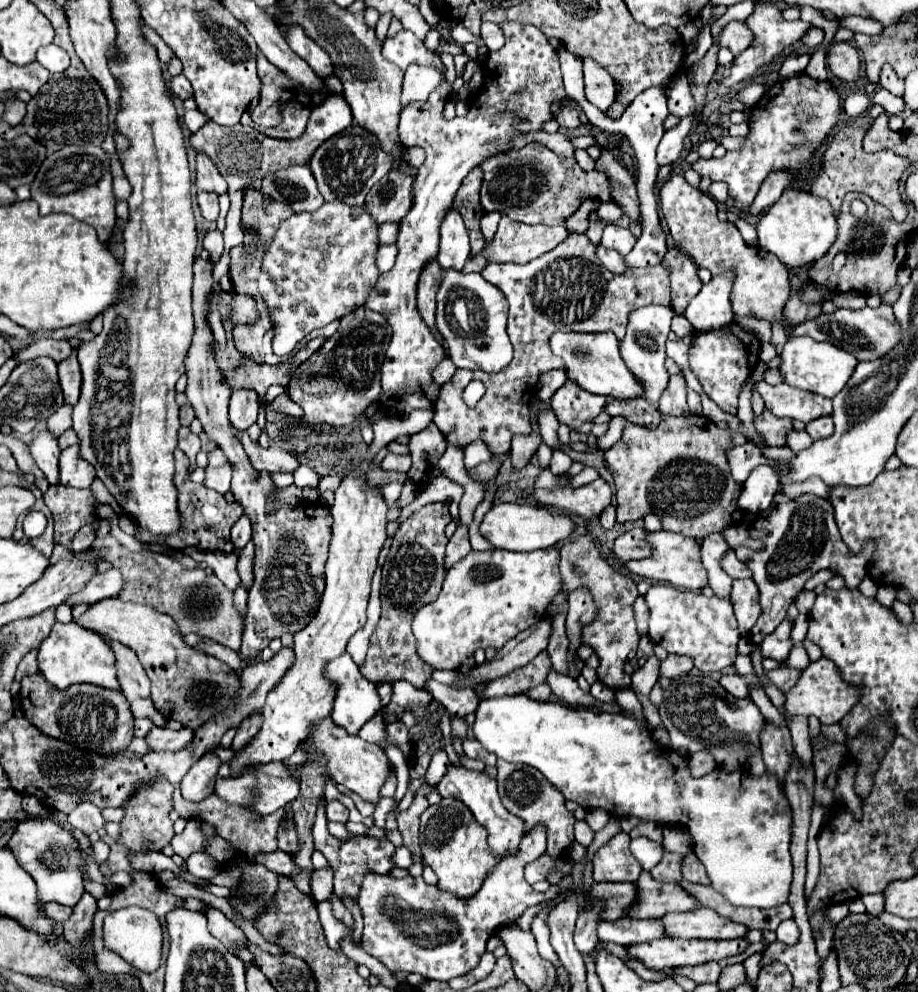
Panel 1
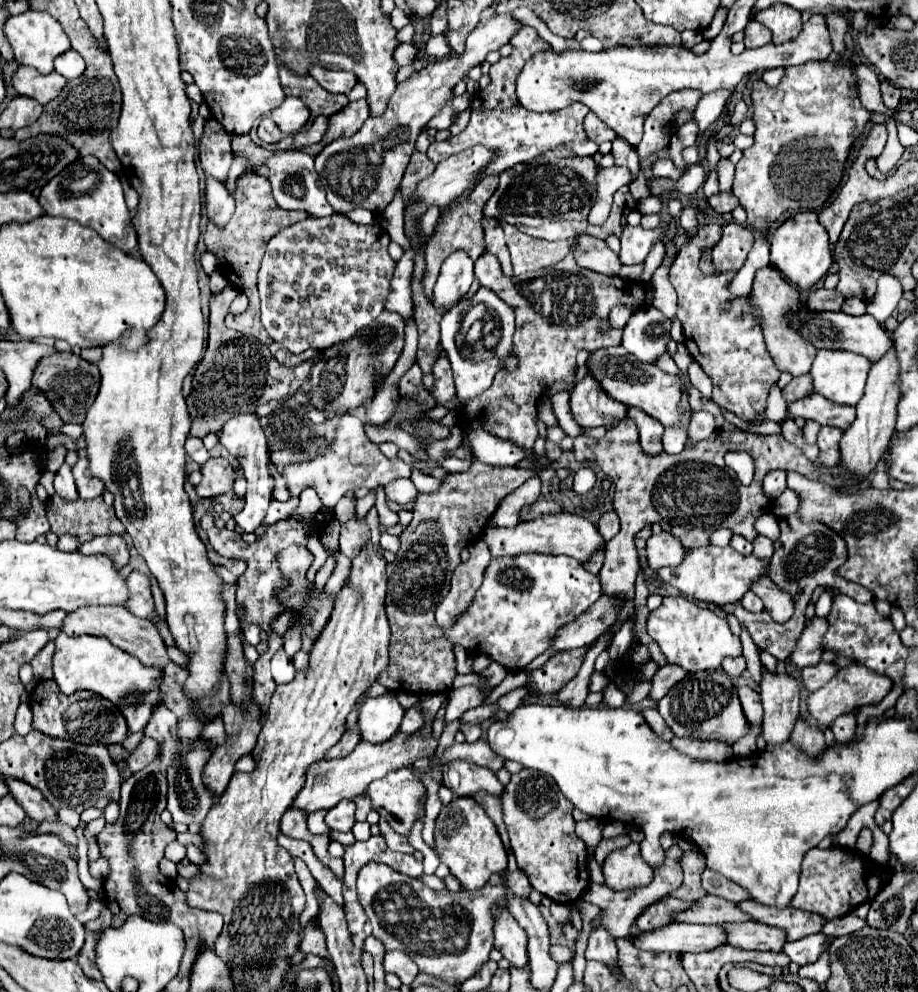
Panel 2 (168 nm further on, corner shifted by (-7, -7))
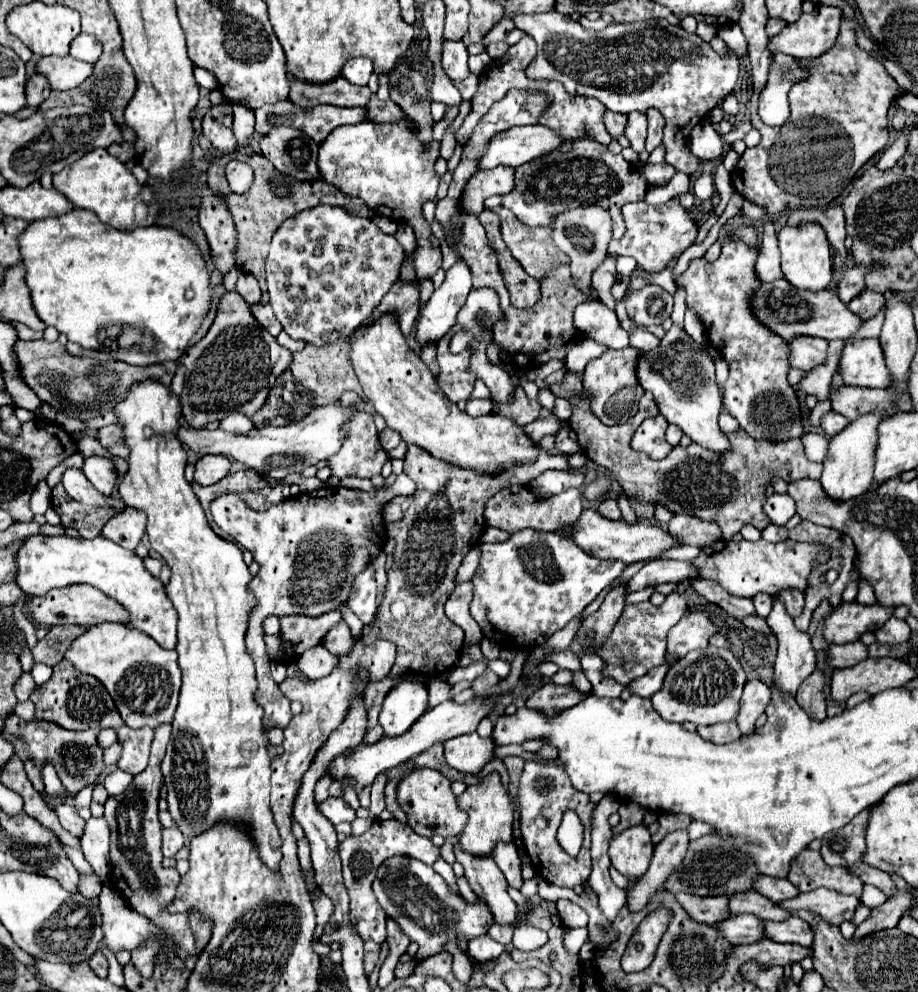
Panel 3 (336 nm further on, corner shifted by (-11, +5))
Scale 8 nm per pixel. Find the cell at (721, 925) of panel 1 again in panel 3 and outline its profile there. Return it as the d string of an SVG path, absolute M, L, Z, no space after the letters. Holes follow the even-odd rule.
M790 916L782 922L764 920L764 936L774 942L794 942L800 946L812 946L812 930L798 916Z

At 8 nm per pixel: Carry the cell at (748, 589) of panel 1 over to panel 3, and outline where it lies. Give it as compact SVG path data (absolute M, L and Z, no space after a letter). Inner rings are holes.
M760 592L760 594L752 596L752 600L754 600L754 606L756 606L756 612L758 612L758 616L766 618L766 616L770 614L770 610L772 610L774 596L772 596L772 594L764 594L764 592Z

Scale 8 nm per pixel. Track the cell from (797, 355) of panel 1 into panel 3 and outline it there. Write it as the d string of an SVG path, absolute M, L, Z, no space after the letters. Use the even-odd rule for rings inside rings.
M876 338L846 340L838 370L844 384L864 386L864 388L886 388L888 370L880 352L880 342Z

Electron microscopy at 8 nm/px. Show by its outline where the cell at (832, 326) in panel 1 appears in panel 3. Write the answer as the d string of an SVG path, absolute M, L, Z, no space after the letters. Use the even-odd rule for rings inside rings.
M776 280L776 284L760 284L760 292L754 296L754 308L758 320L762 324L768 324L772 332L780 334L784 340L790 340L790 336L806 334L806 336L818 336L824 340L848 340L852 338L864 324L864 320L854 314L848 304L844 304L836 292L830 288L810 292L810 290L800 290L794 288L788 280Z

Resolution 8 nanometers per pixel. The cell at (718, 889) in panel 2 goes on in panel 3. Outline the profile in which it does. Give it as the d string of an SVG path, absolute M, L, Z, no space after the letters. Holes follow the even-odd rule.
M758 876L754 880L752 888L756 892L760 892L762 896L770 898L772 902L788 900L788 898L794 898L798 894L798 888L792 882L788 882L788 880L776 880L776 878L770 878L770 876Z

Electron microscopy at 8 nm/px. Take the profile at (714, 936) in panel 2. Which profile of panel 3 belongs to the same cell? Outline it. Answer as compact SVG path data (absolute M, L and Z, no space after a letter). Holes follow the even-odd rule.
M740 914L740 916L728 916L726 920L710 924L716 928L722 938L726 938L730 944L752 944L752 940L764 938L762 934L762 920L752 914Z

